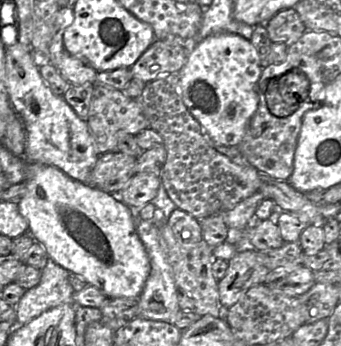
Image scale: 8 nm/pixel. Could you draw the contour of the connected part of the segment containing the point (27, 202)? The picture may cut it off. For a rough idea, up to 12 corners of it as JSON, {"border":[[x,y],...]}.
{"border":[[28,162],[19,212],[49,258],[109,298],[151,266],[132,208]]}

